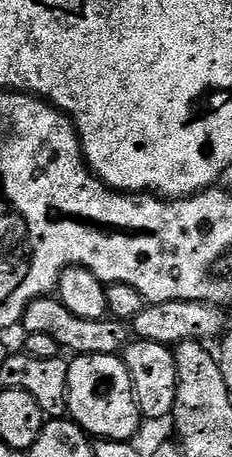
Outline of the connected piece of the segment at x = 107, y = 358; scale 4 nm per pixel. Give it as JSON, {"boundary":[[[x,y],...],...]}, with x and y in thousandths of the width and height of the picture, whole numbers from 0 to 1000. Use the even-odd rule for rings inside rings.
{"boundary":[[[328,777],[293,790],[293,899],[289,910],[323,921],[384,958],[435,965],[547,965],[595,943],[608,926],[603,893],[586,860],[569,853],[560,812],[504,777]]]}

